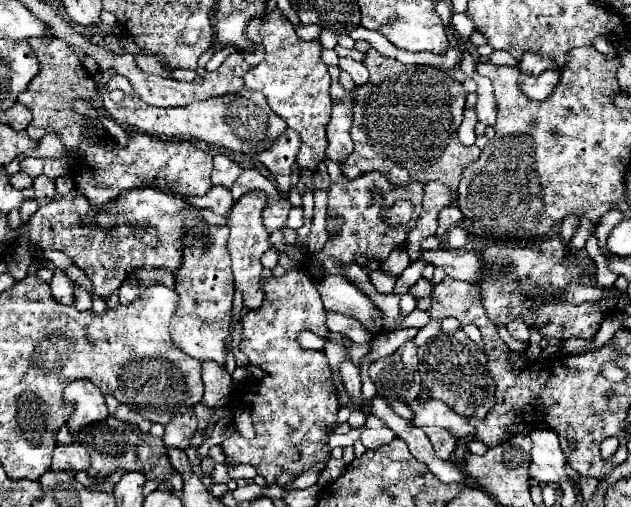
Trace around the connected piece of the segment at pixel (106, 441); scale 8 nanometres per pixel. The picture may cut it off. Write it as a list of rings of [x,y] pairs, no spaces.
[[[108,417],[100,423],[92,423],[84,427],[78,435],[76,441],[88,447],[92,465],[90,465],[90,477],[108,477],[114,471],[142,471],[148,479],[160,479],[160,481],[170,481],[174,489],[182,489],[182,477],[178,471],[174,471],[170,459],[168,459],[168,449],[162,443],[160,437],[152,437],[150,433],[138,431],[138,427],[132,427],[130,423],[124,423],[116,417]]]

